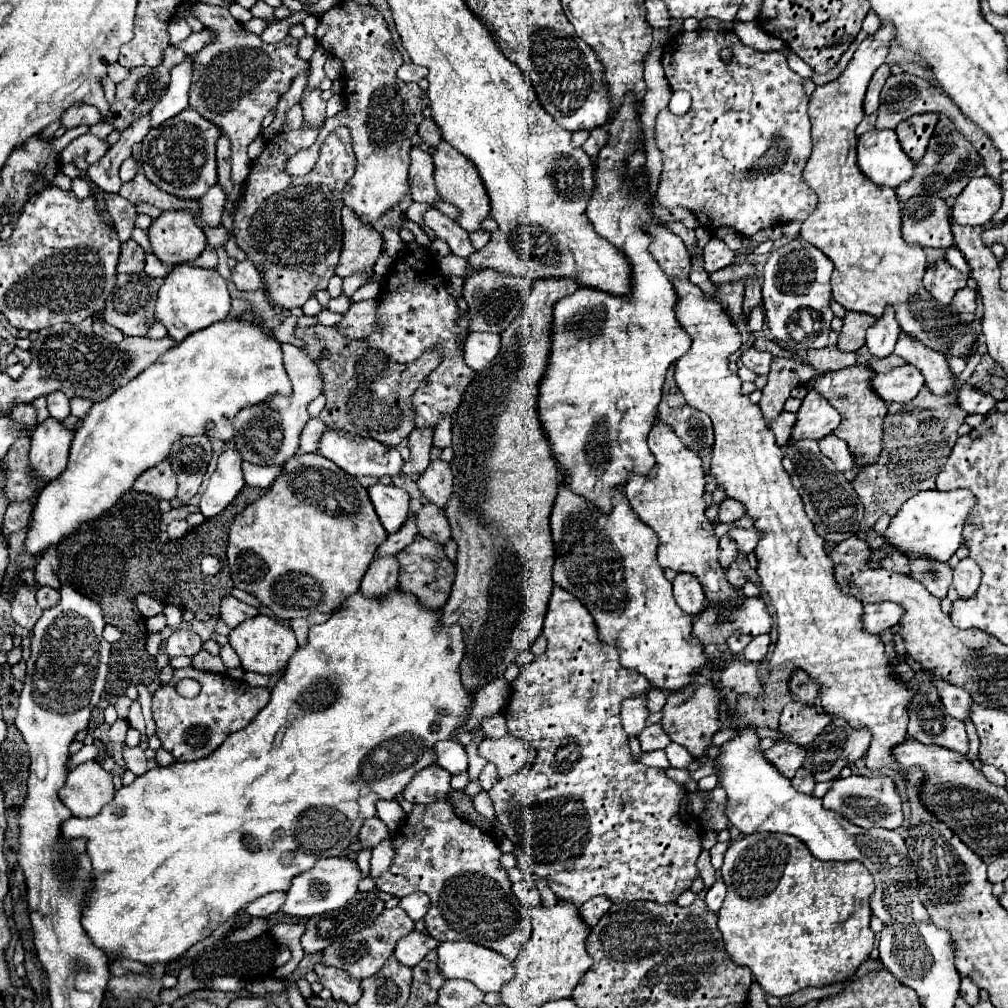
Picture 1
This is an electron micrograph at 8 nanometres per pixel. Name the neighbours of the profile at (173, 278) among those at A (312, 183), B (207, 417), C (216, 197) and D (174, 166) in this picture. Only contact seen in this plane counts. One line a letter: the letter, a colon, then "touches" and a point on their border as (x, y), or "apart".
A: apart
B: touches (202, 329)
C: apart
D: apart

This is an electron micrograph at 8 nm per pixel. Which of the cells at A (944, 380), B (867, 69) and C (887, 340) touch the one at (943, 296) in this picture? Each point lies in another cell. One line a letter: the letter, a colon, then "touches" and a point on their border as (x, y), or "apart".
A: apart
B: touches (929, 292)
C: apart

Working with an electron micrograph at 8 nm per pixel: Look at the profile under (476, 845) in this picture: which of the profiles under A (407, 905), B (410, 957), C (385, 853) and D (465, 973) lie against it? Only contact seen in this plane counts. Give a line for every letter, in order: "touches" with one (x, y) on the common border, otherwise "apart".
A: touches (423, 893)
B: touches (434, 938)
C: touches (391, 864)
D: touches (481, 945)

